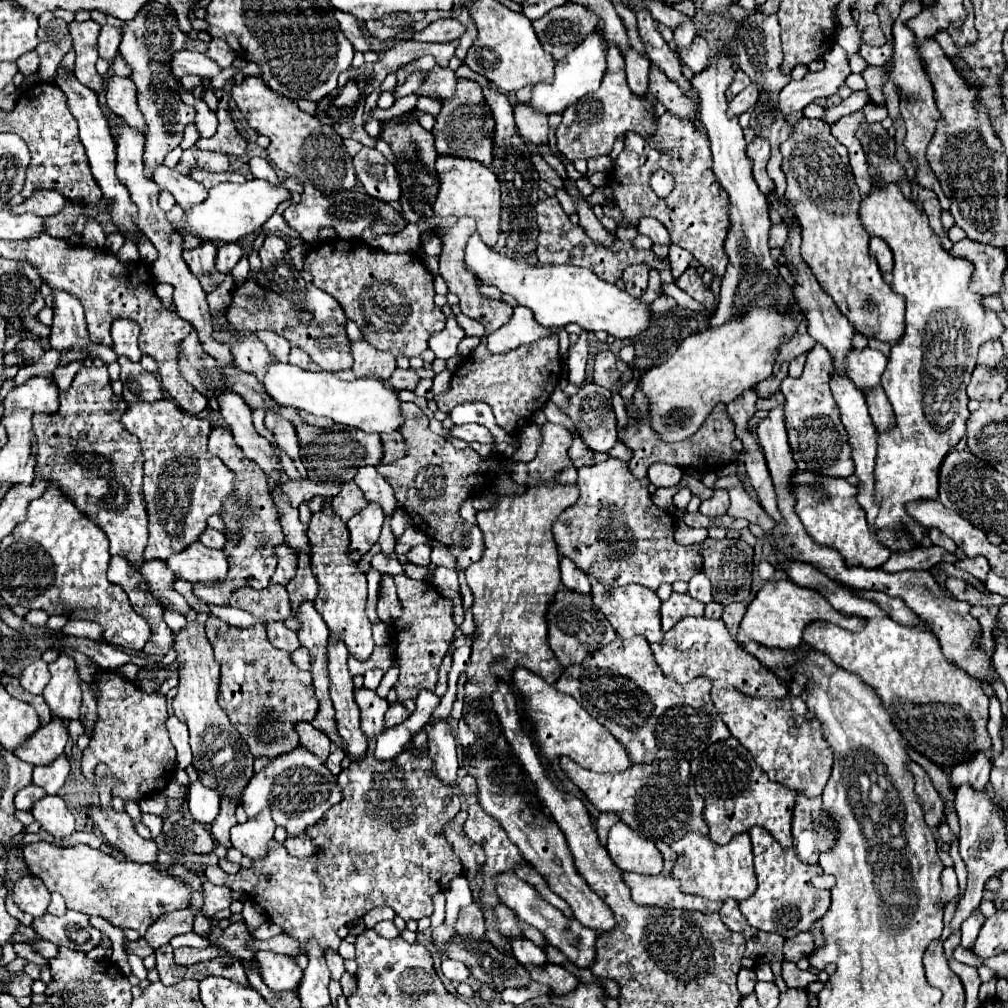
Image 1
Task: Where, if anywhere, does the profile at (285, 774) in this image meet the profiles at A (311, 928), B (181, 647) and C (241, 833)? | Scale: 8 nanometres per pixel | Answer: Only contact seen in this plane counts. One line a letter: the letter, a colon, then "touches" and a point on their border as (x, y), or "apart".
A: touches (331, 806)
B: touches (247, 784)
C: touches (262, 811)

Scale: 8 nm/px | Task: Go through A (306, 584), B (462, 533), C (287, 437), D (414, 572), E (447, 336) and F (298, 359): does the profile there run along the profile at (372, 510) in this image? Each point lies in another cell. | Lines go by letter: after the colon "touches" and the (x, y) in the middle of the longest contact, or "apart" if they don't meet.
A: apart
B: apart
C: apart
D: apart
E: apart
F: apart

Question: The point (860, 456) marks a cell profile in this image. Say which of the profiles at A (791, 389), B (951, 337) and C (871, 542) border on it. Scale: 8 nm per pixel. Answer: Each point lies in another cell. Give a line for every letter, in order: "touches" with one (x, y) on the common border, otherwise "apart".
A: touches (842, 421)
B: touches (874, 482)
C: touches (863, 509)

